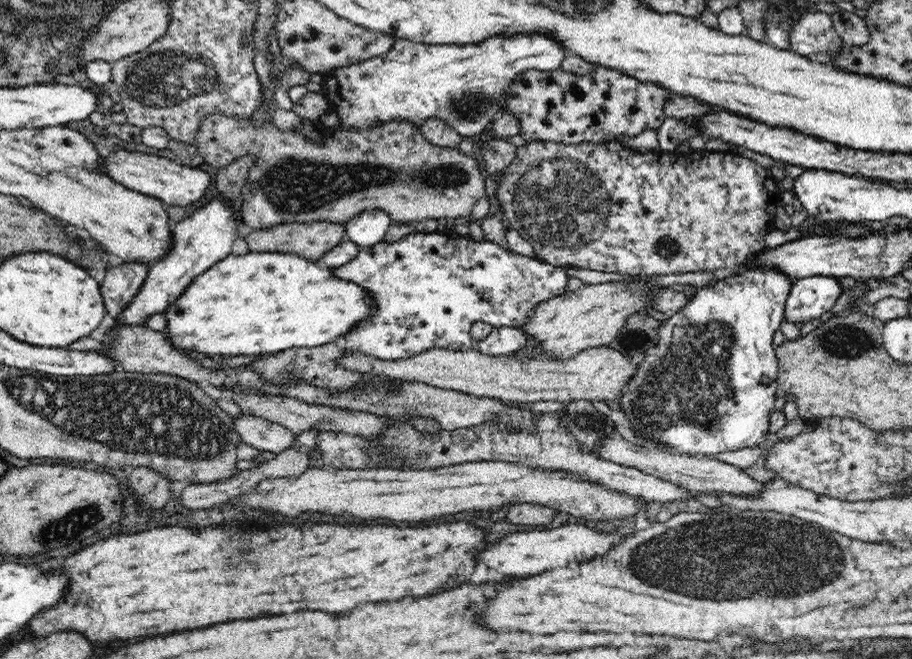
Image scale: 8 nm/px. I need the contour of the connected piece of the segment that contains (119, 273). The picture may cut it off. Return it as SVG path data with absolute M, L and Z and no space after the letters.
M126 262L106 269L101 293L106 311L115 319L130 304L148 275L150 266L138 262Z

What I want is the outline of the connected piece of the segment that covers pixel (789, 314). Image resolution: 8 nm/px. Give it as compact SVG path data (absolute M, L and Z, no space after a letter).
M810 276L794 281L784 310L784 320L800 328L836 304L840 298L840 283L832 276Z

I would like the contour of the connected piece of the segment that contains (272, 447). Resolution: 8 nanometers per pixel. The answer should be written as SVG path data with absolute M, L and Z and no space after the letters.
M250 413L235 416L231 421L241 440L259 451L282 452L290 448L297 437L285 426Z

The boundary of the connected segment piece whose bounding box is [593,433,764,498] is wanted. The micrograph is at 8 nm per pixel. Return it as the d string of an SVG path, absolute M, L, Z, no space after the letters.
M616 433L602 438L593 454L596 454L596 457L600 457L600 459L612 461L622 466L634 467L660 479L670 481L678 487L690 491L694 498L701 493L757 495L764 484L764 482L758 482L750 478L750 475L746 474L740 467L718 461L718 459L708 459L706 456L700 459L692 455L680 455L676 452L670 452L670 450L643 447L623 439Z

